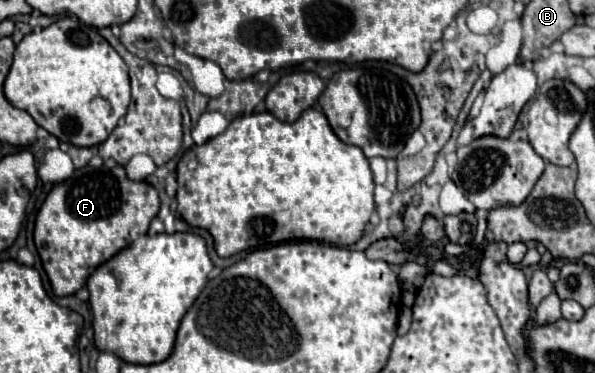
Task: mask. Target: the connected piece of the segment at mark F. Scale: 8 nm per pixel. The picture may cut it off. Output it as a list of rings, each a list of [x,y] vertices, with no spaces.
[[[84,166],[74,170],[70,180],[56,184],[40,206],[34,228],[36,250],[54,294],[76,294],[98,264],[126,248],[132,238],[148,232],[158,208],[160,200],[156,188],[148,182],[128,180],[122,166]]]

